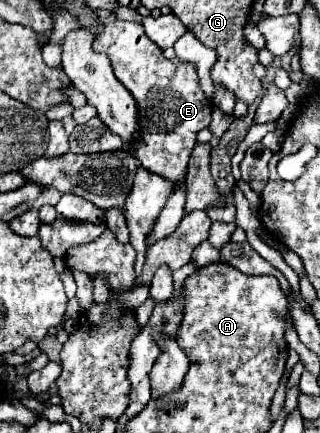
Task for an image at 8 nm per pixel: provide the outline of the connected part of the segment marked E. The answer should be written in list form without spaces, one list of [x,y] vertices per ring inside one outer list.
[[[137,21],[107,23],[95,37],[93,49],[105,53],[111,59],[115,77],[133,95],[139,111],[139,137],[129,145],[129,153],[135,155],[147,171],[165,175],[179,181],[187,173],[189,157],[195,147],[197,133],[211,123],[211,99],[203,93],[193,63],[179,59],[165,59],[163,51],[145,35],[143,25]]]

